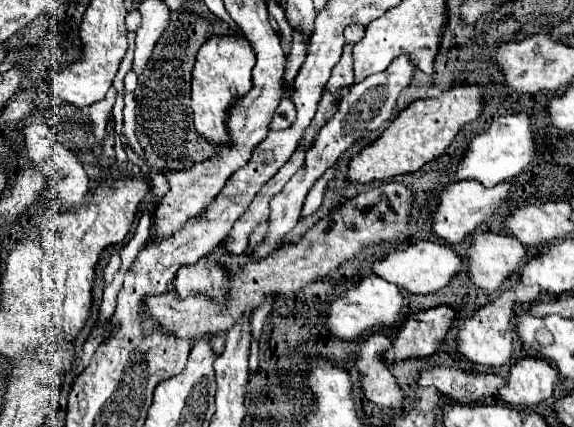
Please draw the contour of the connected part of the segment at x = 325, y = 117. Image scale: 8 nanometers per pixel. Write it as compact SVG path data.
M324 90L324 96L322 96L320 106L318 106L318 116L314 116L314 124L310 124L310 128L306 130L306 136L302 138L302 144L298 146L298 150L302 150L302 148L304 148L304 144L308 144L308 142L312 140L314 132L316 132L316 130L318 130L322 124L326 124L326 122L330 120L330 116L334 116L336 108L338 108L336 98L334 98L334 96L332 96L328 90Z

